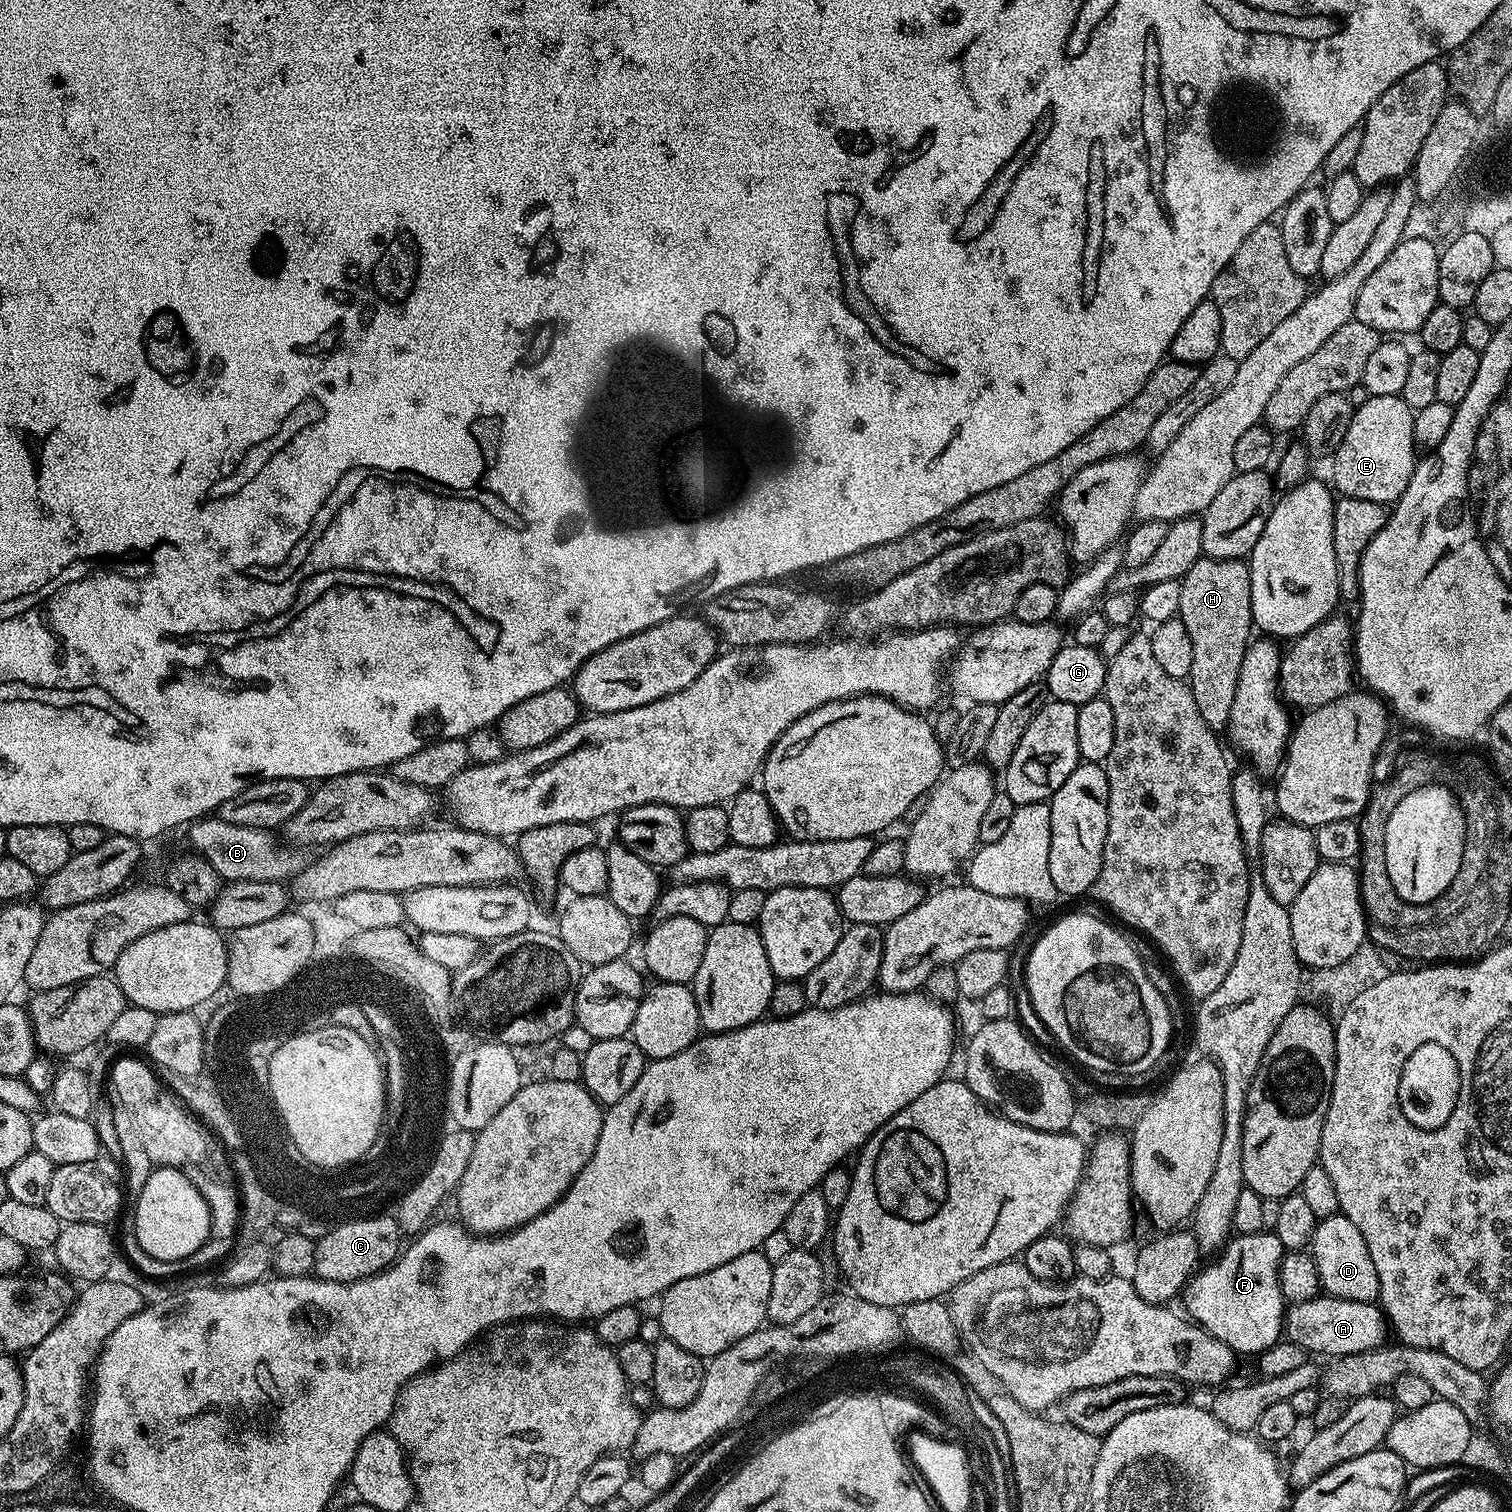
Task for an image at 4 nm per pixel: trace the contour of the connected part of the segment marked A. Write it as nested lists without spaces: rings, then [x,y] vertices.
[[[1319,1294],[1302,1304],[1292,1304],[1286,1312],[1286,1336],[1294,1344],[1301,1344],[1309,1353],[1321,1352],[1324,1358],[1346,1354],[1373,1352],[1385,1347],[1384,1335],[1390,1332],[1390,1324],[1379,1303],[1338,1300],[1334,1296]]]

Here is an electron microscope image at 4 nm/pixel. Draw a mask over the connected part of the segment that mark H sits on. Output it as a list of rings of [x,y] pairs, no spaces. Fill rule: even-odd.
[[[1204,556],[1190,566],[1180,585],[1182,602],[1178,619],[1186,626],[1186,634],[1190,634],[1194,646],[1194,662],[1190,662],[1187,679],[1194,702],[1198,702],[1198,714],[1202,714],[1209,728],[1220,730],[1228,723],[1242,658],[1254,632],[1252,569],[1243,559],[1216,560],[1213,556]]]

